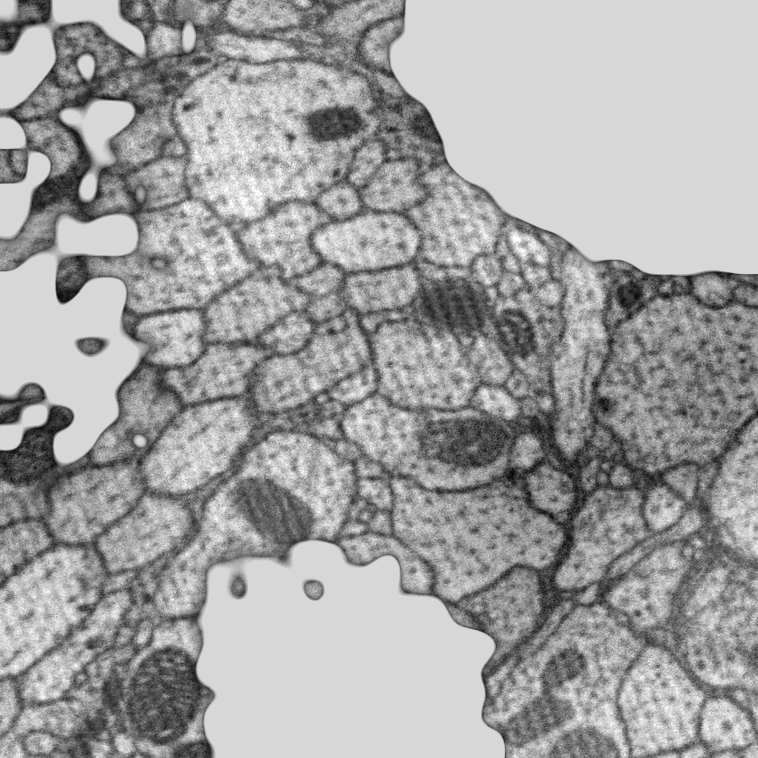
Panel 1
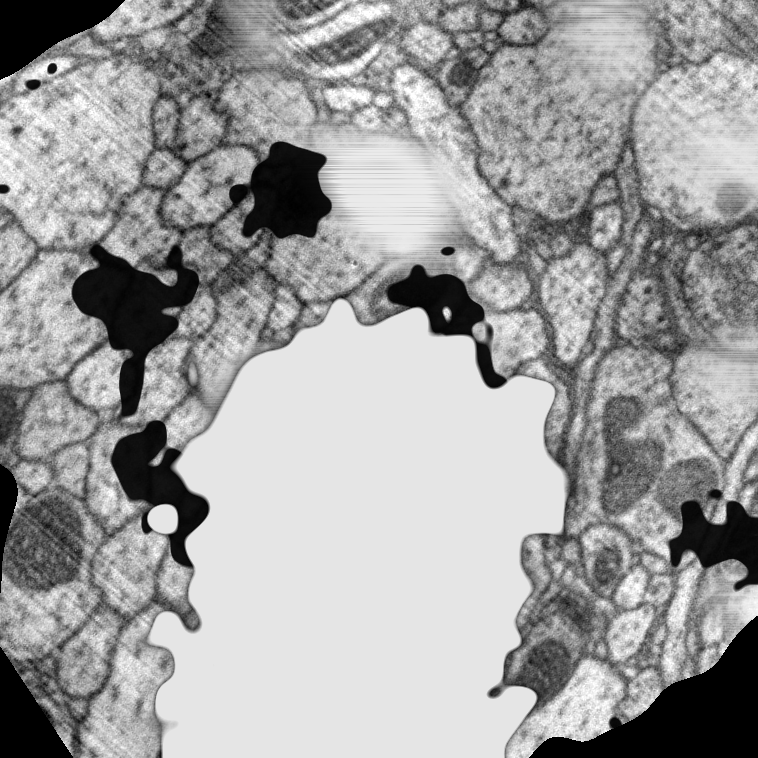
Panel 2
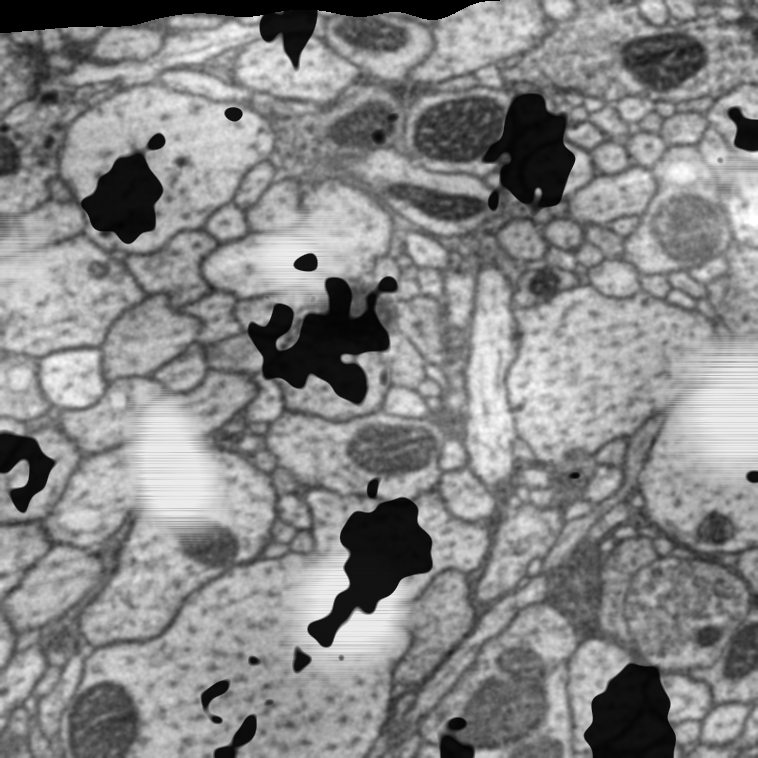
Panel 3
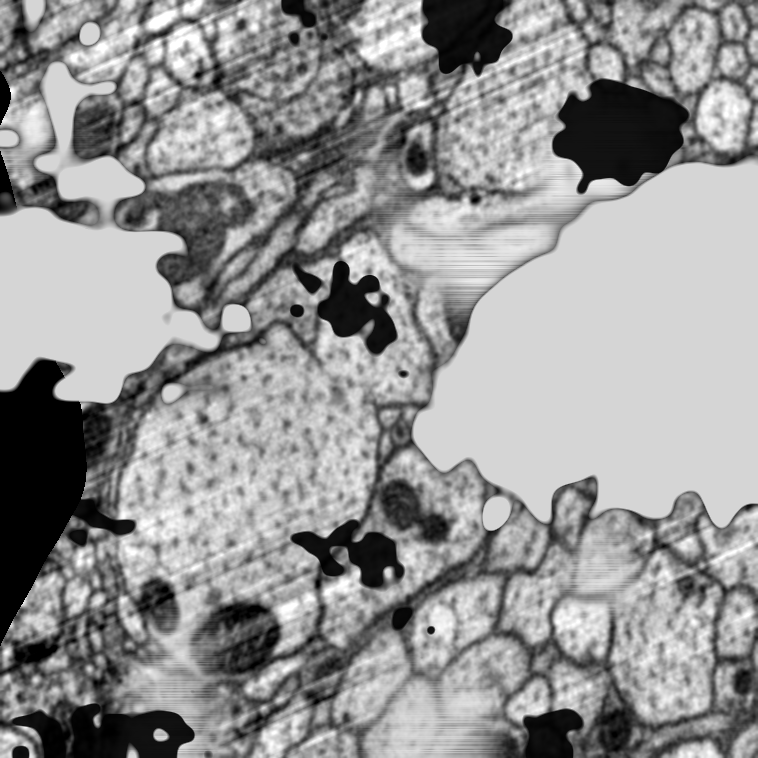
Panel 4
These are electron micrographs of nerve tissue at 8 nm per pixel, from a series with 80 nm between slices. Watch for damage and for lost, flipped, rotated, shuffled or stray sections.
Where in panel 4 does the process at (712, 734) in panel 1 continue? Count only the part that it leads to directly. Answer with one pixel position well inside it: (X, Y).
(188, 57)

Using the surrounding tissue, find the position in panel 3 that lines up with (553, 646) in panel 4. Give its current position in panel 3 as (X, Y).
(46, 411)

